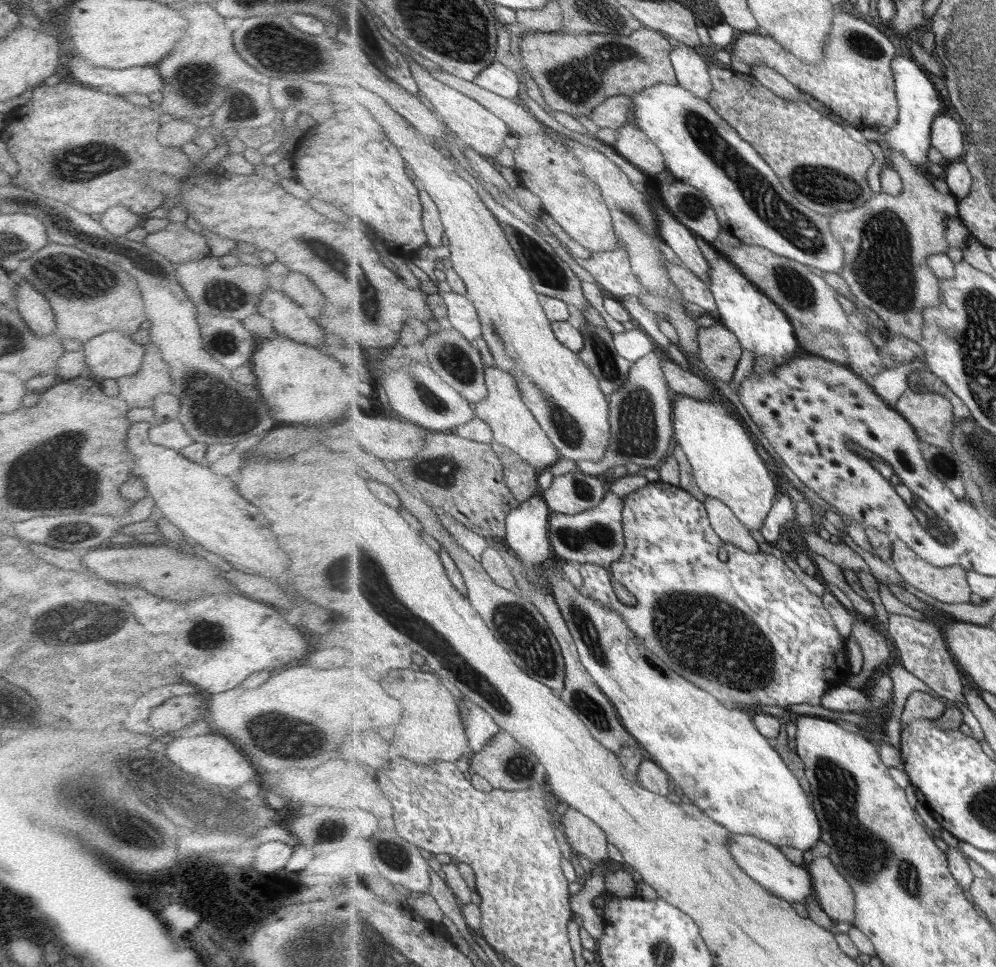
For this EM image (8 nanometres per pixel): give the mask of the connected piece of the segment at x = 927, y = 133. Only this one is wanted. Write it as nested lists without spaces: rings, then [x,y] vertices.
[[[903,54],[893,59],[892,69],[896,77],[897,100],[900,104],[900,116],[896,127],[886,131],[885,141],[889,142],[889,147],[901,151],[904,156],[915,166],[920,166],[924,172],[927,172],[925,165],[929,161],[929,150],[932,147],[932,128],[933,122],[939,116],[937,112],[941,110],[943,102],[937,94],[935,84],[931,78],[923,72],[923,67],[914,59]]]

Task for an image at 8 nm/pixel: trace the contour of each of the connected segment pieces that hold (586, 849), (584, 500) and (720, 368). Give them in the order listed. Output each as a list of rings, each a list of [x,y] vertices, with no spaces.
[[[569,806],[560,821],[564,825],[570,845],[576,852],[583,853],[594,863],[601,863],[608,858],[608,836],[591,817]]]
[[[575,470],[554,477],[551,486],[540,495],[552,511],[574,515],[601,504],[607,492],[601,480]]]
[[[718,323],[711,328],[698,328],[698,342],[700,367],[703,366],[712,376],[729,384],[744,354],[738,336]]]

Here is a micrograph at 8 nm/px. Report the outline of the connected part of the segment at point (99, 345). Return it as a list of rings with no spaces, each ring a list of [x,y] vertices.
[[[107,331],[82,344],[85,364],[92,378],[114,378],[137,372],[143,347],[117,331]]]

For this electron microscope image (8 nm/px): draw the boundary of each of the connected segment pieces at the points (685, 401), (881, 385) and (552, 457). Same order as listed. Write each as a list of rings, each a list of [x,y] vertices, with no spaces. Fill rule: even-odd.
[[[674,396],[675,440],[689,460],[693,476],[706,496],[722,500],[751,530],[760,530],[779,496],[779,488],[761,460],[745,426],[720,399]]]
[[[915,358],[913,362],[902,364],[900,367],[892,367],[879,371],[873,379],[874,392],[884,398],[884,401],[890,406],[895,408],[899,397],[902,392],[909,389],[908,378],[909,373],[916,370],[928,369],[925,364],[925,359]]]
[[[495,366],[486,369],[486,383],[488,387],[487,400],[476,404],[474,411],[476,416],[484,420],[493,429],[494,440],[514,450],[536,469],[548,469],[555,464],[561,454],[554,442],[549,438],[548,433],[539,424],[532,409],[525,404],[521,396],[516,377]]]

